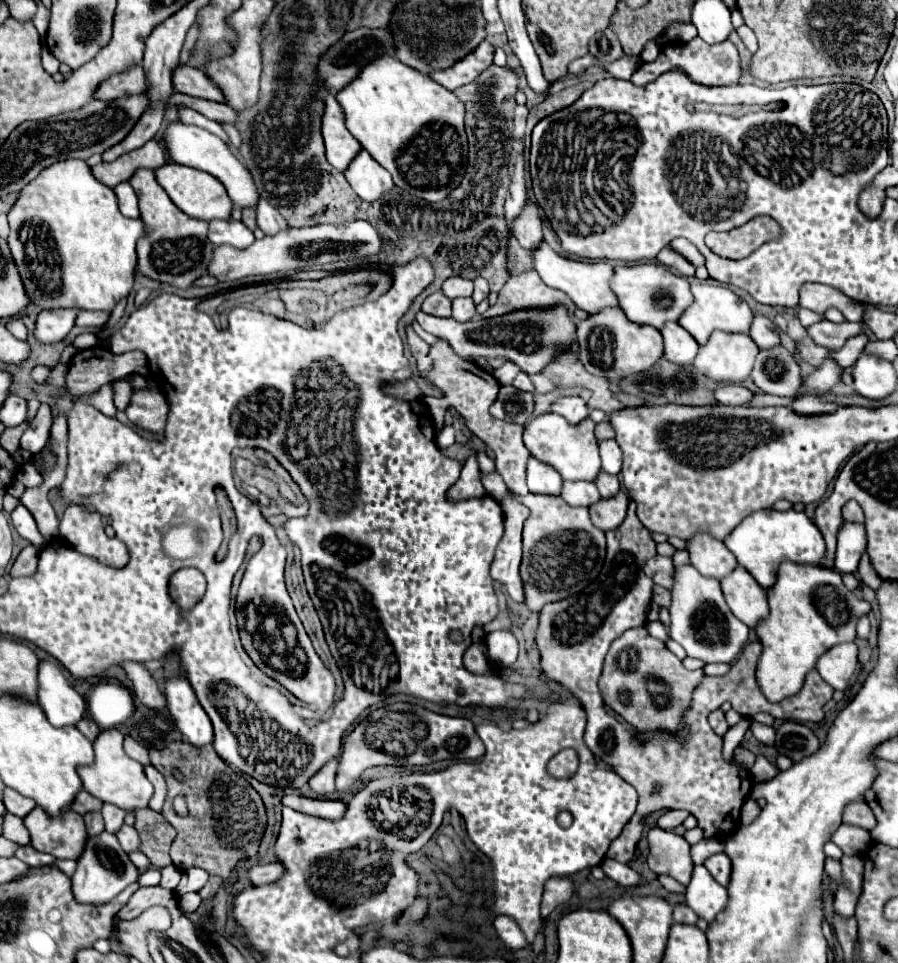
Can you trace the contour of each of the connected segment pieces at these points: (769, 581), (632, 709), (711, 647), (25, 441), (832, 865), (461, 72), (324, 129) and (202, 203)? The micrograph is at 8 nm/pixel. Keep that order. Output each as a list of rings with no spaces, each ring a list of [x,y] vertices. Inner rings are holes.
[[[757,510],[749,514],[723,542],[735,554],[737,562],[747,568],[763,588],[771,588],[775,584],[777,568],[783,560],[793,560],[801,564],[821,564],[825,556],[825,540],[821,532],[805,516],[805,512],[795,510]]]
[[[639,626],[613,640],[603,662],[599,690],[605,704],[623,716],[637,732],[675,732],[703,676],[703,670],[685,670],[681,660],[665,648],[663,640],[649,636],[647,628]]]
[[[691,564],[675,568],[669,614],[671,614],[669,638],[679,642],[689,658],[697,658],[705,664],[711,662],[731,664],[743,650],[749,636],[749,628],[741,620],[737,620],[737,616],[733,616],[733,612],[729,610],[719,582],[701,576]]]
[[[41,404],[41,408],[37,410],[33,422],[29,424],[29,428],[23,432],[21,436],[21,448],[29,450],[31,454],[37,454],[45,448],[47,438],[49,438],[49,428],[51,428],[51,410],[47,404]]]
[[[827,858],[825,872],[827,872],[829,878],[833,878],[835,882],[839,882],[841,880],[841,862],[839,860],[833,860],[833,858]]]
[[[485,40],[477,46],[475,52],[471,52],[467,58],[459,60],[453,68],[447,68],[443,72],[433,72],[431,78],[435,82],[439,82],[441,86],[445,86],[447,90],[455,90],[459,86],[471,84],[473,80],[477,80],[477,76],[489,68],[489,64],[493,64],[493,54],[495,48]]]
[[[329,94],[325,98],[325,112],[321,118],[321,134],[323,134],[325,154],[327,154],[329,164],[343,172],[349,166],[349,162],[357,156],[357,152],[361,150],[361,144],[347,130],[345,116],[333,94]]]
[[[165,164],[161,168],[155,170],[155,178],[161,184],[161,188],[169,194],[169,198],[175,202],[177,208],[181,208],[187,216],[191,218],[199,218],[199,220],[229,220],[231,218],[231,200],[227,196],[225,186],[211,174],[201,172],[201,170],[193,170],[189,166],[183,164]]]

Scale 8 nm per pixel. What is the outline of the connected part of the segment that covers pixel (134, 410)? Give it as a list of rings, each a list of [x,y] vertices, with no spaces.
[[[139,390],[131,394],[131,402],[125,408],[127,418],[151,432],[163,432],[169,412],[169,402],[159,390]]]

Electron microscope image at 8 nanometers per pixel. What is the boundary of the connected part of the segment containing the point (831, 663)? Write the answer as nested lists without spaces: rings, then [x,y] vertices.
[[[837,644],[829,648],[817,660],[817,672],[819,676],[833,686],[835,690],[847,690],[849,680],[857,668],[857,646],[855,644]]]

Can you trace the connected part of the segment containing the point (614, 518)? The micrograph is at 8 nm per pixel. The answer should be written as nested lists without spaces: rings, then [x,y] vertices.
[[[625,492],[599,500],[597,504],[593,504],[593,508],[589,508],[591,522],[601,530],[613,530],[623,522],[627,504],[629,504],[629,496]]]

